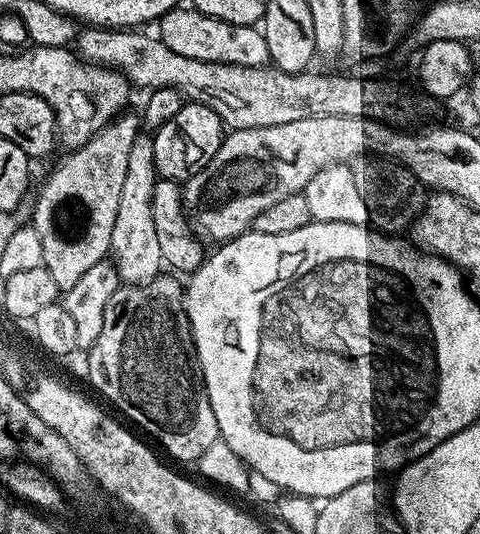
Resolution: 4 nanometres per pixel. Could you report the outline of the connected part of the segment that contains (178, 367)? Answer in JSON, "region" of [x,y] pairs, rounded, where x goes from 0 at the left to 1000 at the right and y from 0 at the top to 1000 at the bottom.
{"region":[[[338,511],[310,530],[252,534],[235,551],[219,579],[215,616],[181,657],[185,710],[196,728],[213,740],[208,745],[229,747],[254,770],[254,779],[279,777],[290,790],[327,807],[327,822],[338,837],[333,843],[354,861],[408,869],[423,848],[431,848],[431,841],[456,826],[452,790],[448,766],[440,766],[440,751],[427,734],[427,710],[410,678],[410,655],[402,650],[381,537],[358,522],[358,513],[350,513]]]}

